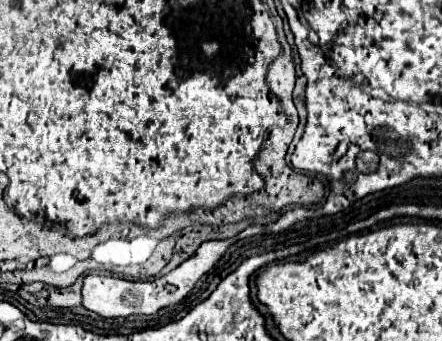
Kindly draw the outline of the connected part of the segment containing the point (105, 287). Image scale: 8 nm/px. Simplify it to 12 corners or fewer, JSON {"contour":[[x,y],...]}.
{"contour":[[241,239],[204,241],[154,281],[90,273],[82,305],[106,319],[152,315]]}

